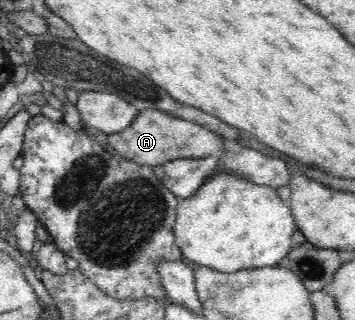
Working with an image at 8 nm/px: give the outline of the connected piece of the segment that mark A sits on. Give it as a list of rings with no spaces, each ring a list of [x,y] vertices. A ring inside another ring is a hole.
[[[147,108],[140,111],[132,126],[109,135],[106,141],[108,146],[114,146],[114,152],[122,158],[134,161],[140,166],[158,166],[173,160],[186,158],[205,158],[208,156],[220,157],[224,154],[224,138],[196,122],[180,120],[170,113],[156,108]],[[154,120],[154,122],[152,122]]]

